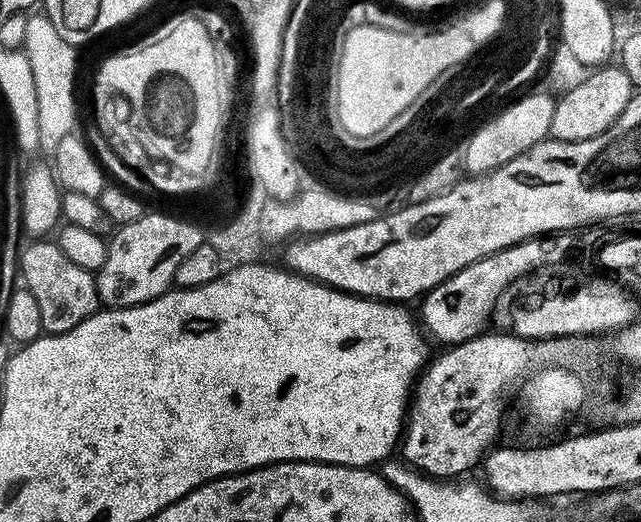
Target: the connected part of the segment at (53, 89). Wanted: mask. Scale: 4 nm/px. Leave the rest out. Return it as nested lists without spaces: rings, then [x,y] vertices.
[[[46,14],[29,15],[22,51],[28,56],[37,90],[38,134],[41,153],[55,153],[62,138],[73,135],[76,124],[76,52],[77,49],[50,22]]]

